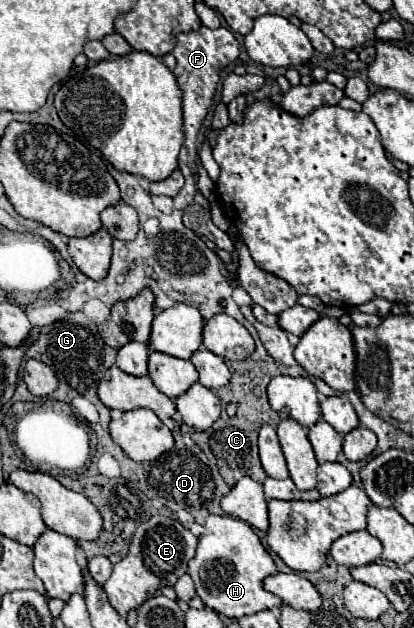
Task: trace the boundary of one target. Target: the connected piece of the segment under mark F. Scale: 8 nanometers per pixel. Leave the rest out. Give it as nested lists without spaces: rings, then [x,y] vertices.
[[[201,26],[199,30],[177,34],[177,44],[173,48],[173,56],[177,60],[177,66],[173,68],[173,76],[177,78],[177,84],[179,84],[179,88],[183,92],[183,132],[185,132],[185,146],[189,150],[189,154],[195,158],[195,164],[199,168],[197,186],[199,186],[201,194],[207,200],[215,200],[215,184],[209,180],[207,172],[199,164],[195,142],[197,142],[197,132],[199,132],[199,128],[201,128],[207,112],[209,112],[209,106],[213,102],[213,96],[215,96],[215,90],[217,90],[217,82],[221,78],[219,76],[221,70],[239,56],[239,42],[231,34],[231,30],[227,30],[227,28],[211,30],[207,26]]]

